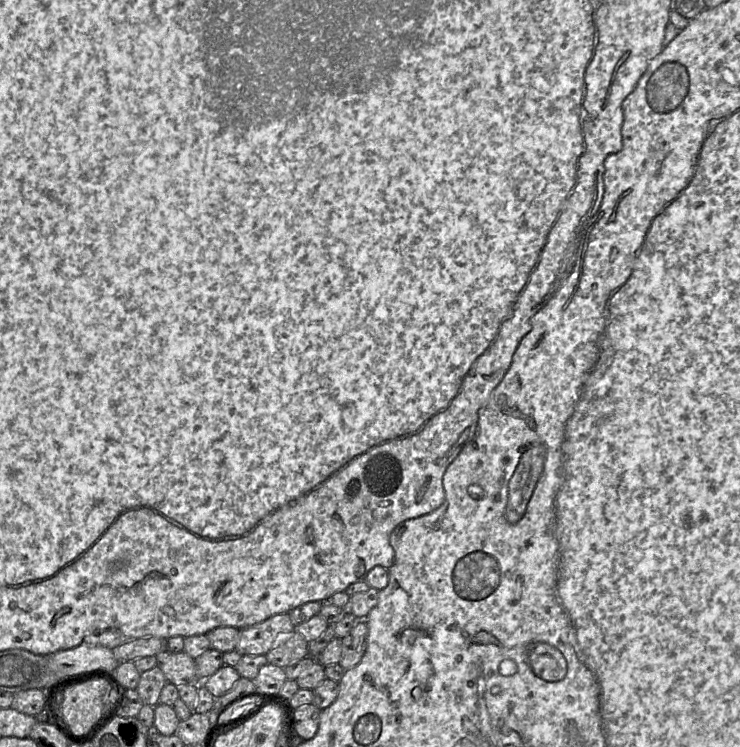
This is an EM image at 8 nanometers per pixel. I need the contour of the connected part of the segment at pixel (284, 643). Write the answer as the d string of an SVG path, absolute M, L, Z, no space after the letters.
M296 629L280 640L265 655L269 664L284 668L308 656L308 642Z

